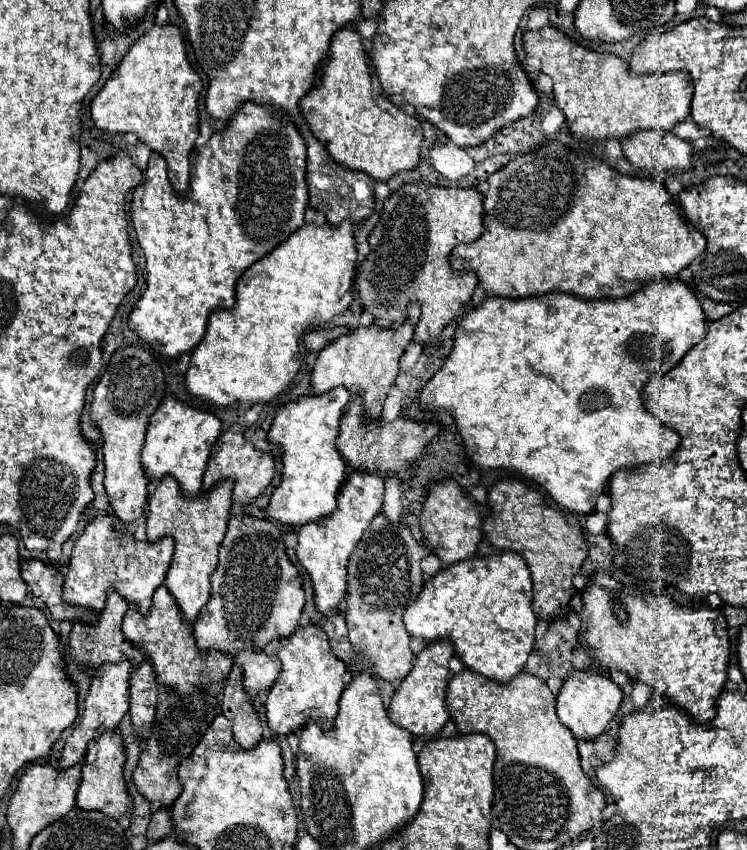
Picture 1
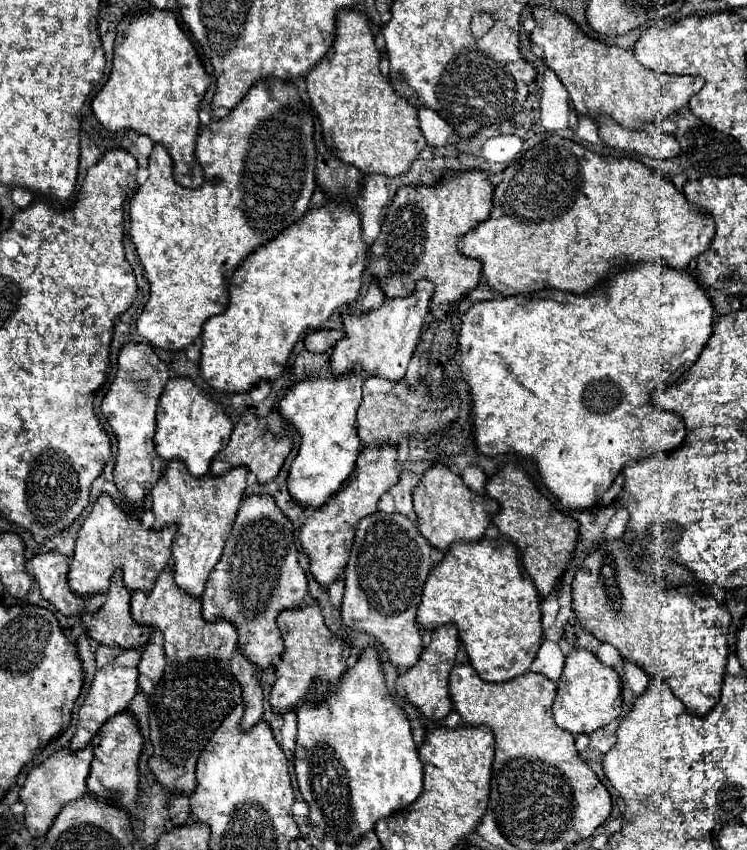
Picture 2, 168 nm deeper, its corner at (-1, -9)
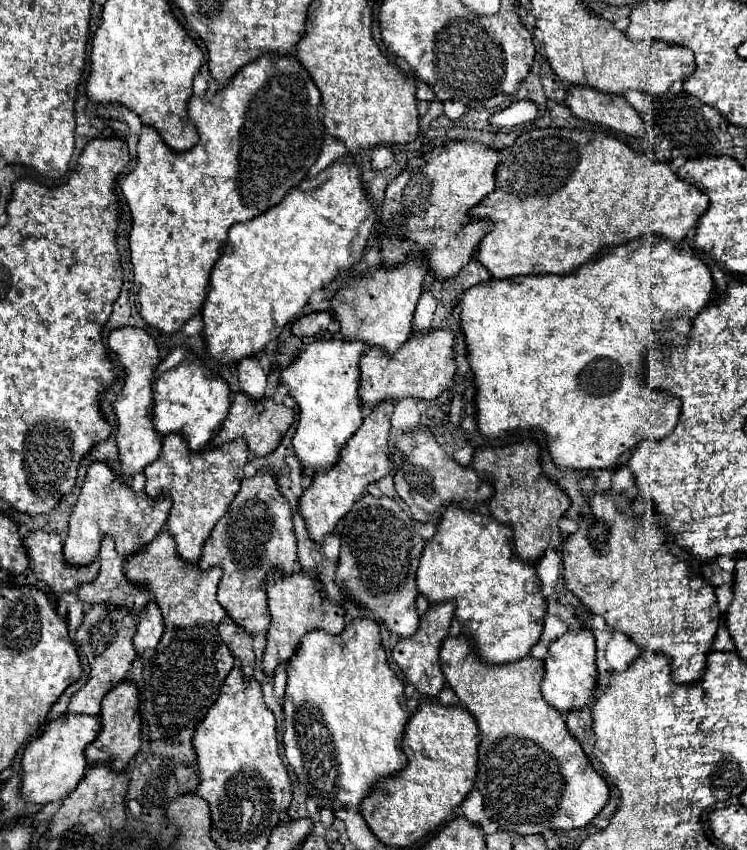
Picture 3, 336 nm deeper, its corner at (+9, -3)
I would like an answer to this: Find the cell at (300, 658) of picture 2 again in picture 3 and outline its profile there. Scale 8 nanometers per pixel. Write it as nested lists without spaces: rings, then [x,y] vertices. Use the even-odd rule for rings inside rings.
[[[299,571],[293,575],[275,573],[267,579],[267,605],[271,611],[271,629],[267,633],[267,649],[263,655],[263,673],[273,677],[279,665],[289,663],[293,653],[299,649],[299,641],[309,631],[329,631],[331,635],[339,635],[345,627],[345,611],[341,605],[329,603],[323,595],[323,589],[319,589],[319,581],[315,575],[307,571]]]

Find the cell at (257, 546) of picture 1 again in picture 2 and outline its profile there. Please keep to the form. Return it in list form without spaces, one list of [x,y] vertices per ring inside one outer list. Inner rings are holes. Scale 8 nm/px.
[[[245,497],[237,511],[233,531],[225,541],[223,555],[205,583],[201,597],[203,617],[213,621],[215,617],[223,615],[225,619],[233,621],[239,635],[237,649],[263,671],[283,653],[283,639],[275,621],[277,615],[285,609],[299,607],[305,597],[307,577],[297,561],[293,523],[281,513],[273,497]]]

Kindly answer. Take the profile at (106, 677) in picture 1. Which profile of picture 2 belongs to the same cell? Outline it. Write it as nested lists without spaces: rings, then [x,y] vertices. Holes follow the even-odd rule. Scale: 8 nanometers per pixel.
[[[97,645],[95,649],[95,659],[97,659],[97,673],[95,673],[95,681],[89,689],[89,693],[85,695],[85,703],[79,709],[77,715],[77,731],[69,743],[71,749],[83,749],[91,743],[91,739],[97,735],[97,731],[101,729],[101,725],[125,711],[125,707],[129,705],[129,701],[133,699],[133,695],[137,693],[137,665],[141,661],[141,651],[137,649],[119,649],[119,647],[111,647],[111,645]]]

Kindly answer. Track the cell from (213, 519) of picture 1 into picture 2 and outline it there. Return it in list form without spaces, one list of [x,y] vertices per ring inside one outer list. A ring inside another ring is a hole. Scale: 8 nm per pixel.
[[[169,461],[161,479],[151,489],[155,525],[153,529],[163,529],[171,523],[177,523],[177,533],[173,539],[173,569],[175,583],[191,593],[201,597],[205,581],[223,553],[225,539],[231,533],[237,509],[243,501],[243,491],[247,487],[247,469],[231,469],[223,477],[193,477],[187,473],[183,461]]]

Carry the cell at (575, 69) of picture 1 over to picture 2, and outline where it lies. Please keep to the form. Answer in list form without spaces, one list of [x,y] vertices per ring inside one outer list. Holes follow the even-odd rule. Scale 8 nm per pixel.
[[[535,7],[533,17],[537,21],[537,27],[531,33],[531,43],[535,43],[543,51],[543,59],[545,59],[547,67],[557,73],[557,77],[569,91],[569,97],[579,115],[587,115],[587,117],[595,119],[597,113],[603,111],[605,115],[613,117],[619,125],[627,125],[627,129],[643,129],[643,123],[655,121],[655,117],[677,113],[689,101],[689,97],[695,95],[705,85],[705,81],[701,77],[665,75],[665,73],[651,71],[643,65],[639,65],[633,51],[621,49],[617,45],[605,45],[605,43],[585,35],[571,17],[567,17],[565,13],[557,11],[557,9]]]

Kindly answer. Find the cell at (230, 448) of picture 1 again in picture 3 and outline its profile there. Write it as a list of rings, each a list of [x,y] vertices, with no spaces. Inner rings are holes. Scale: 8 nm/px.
[[[237,393],[221,431],[211,439],[209,447],[221,447],[229,441],[235,441],[237,437],[243,437],[247,441],[249,451],[255,457],[269,457],[277,449],[277,445],[281,443],[281,439],[287,433],[287,429],[291,427],[293,419],[295,419],[293,409],[287,409],[285,405],[277,405],[273,399],[267,399],[267,397],[251,399],[245,393]]]

